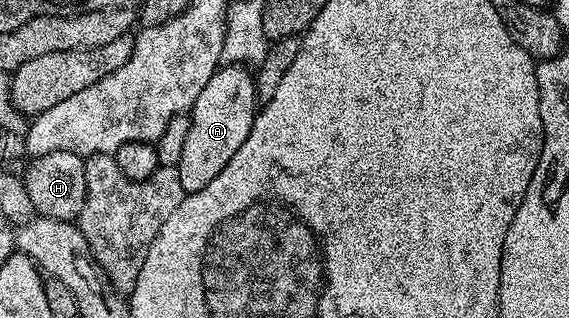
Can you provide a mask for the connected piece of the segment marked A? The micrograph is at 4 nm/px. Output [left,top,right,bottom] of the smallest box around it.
[178,64,258,194]

